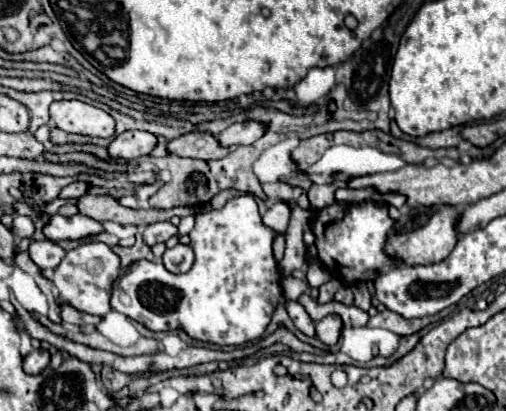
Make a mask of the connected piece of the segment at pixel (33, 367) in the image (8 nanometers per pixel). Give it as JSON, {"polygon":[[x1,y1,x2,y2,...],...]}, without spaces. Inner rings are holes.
{"polygon":[[34,349,30,355,24,357,24,371,30,375,40,373,50,363,50,353,46,349]]}

